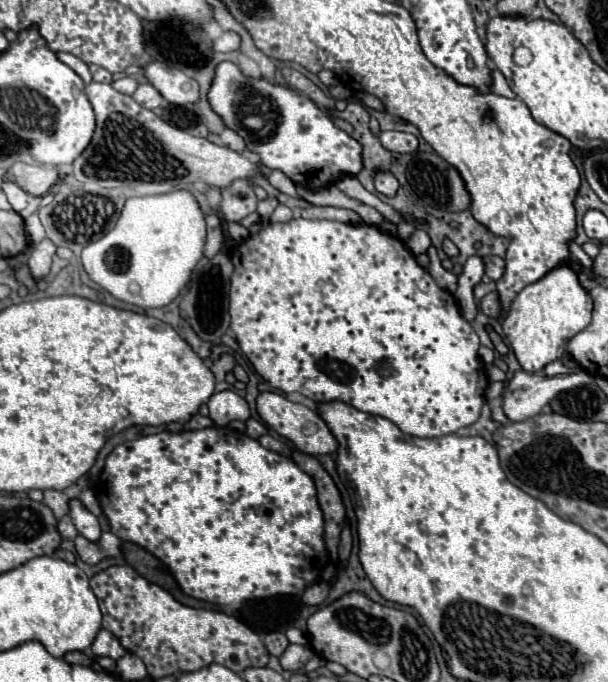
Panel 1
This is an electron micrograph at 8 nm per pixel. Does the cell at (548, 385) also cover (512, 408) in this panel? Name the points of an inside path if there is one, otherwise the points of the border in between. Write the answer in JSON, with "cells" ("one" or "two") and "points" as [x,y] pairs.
{"cells":"one","points":[[532,404]]}

